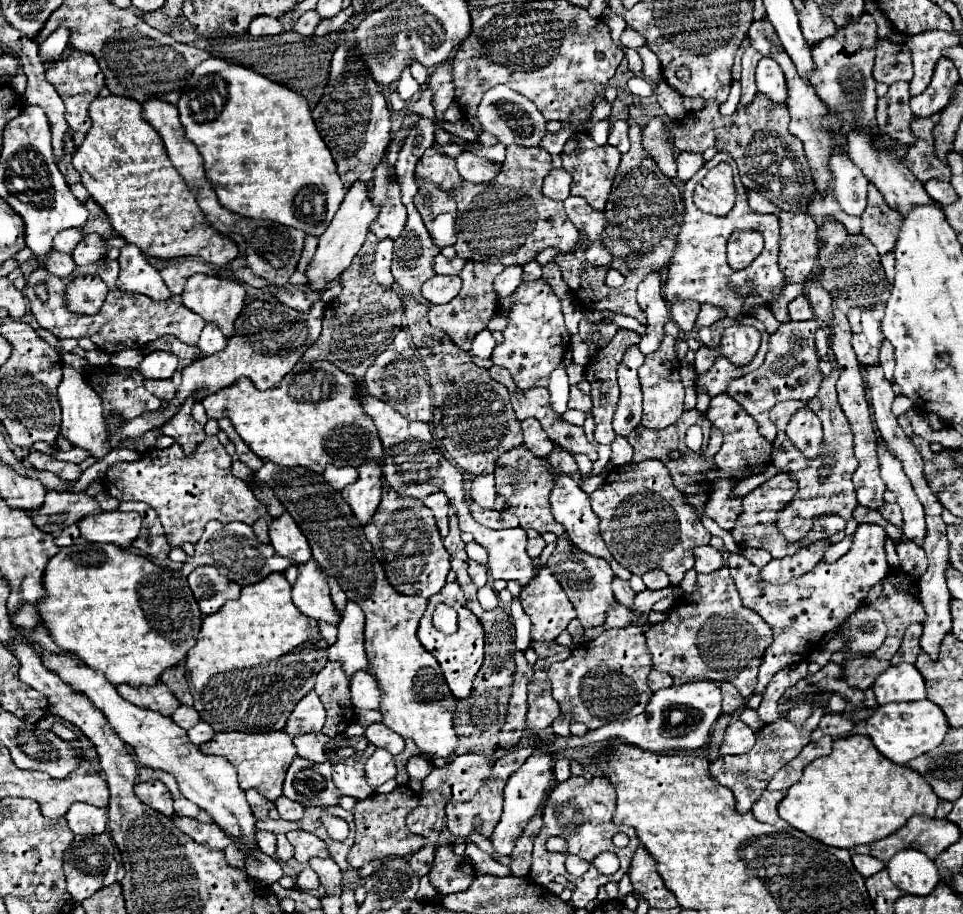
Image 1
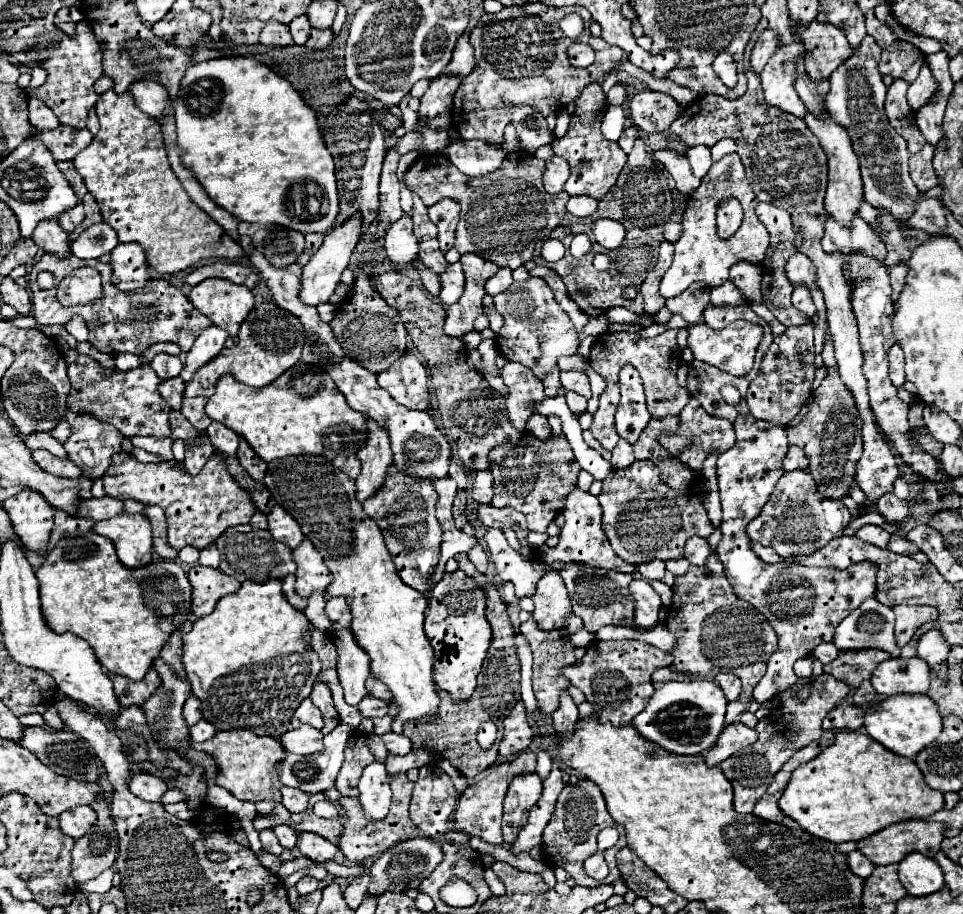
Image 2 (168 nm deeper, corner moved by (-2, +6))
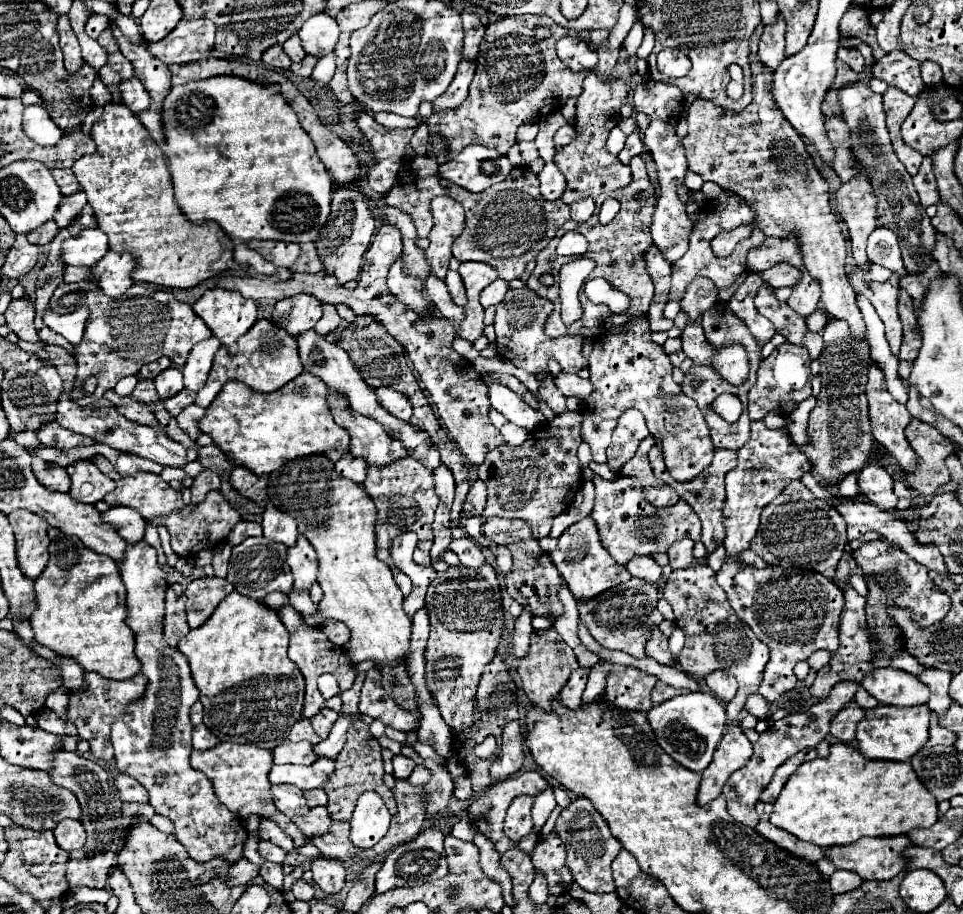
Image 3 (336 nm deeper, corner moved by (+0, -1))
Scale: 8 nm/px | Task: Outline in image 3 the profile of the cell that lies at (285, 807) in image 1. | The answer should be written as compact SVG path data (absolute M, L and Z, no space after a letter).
M272 785L272 801L280 813L286 817L296 817L296 815L306 815L306 799L302 791L294 785Z

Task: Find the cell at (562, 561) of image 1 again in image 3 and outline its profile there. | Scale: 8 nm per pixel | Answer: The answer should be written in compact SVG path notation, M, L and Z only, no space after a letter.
M630 579L598 595L598 599L590 599L590 603L578 603L580 619L586 623L594 639L598 639L598 643L602 643L606 649L620 649L642 659L646 657L644 645L650 639L650 631L664 621L662 613L656 609L658 599L660 595L656 583L648 583L644 579Z

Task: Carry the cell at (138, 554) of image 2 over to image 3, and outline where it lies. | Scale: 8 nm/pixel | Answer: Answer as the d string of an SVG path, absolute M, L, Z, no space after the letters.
M144 541L128 545L126 559L120 565L120 575L126 585L128 617L126 623L136 635L136 657L142 673L148 679L144 695L126 705L126 711L112 723L114 759L122 773L132 775L148 791L148 803L154 811L174 823L174 837L186 847L194 861L210 861L222 857L234 865L244 857L248 833L242 819L226 805L218 803L210 781L200 771L190 767L192 753L192 723L190 707L198 701L198 687L192 679L188 659L164 641L164 595L166 573L158 567L156 551Z

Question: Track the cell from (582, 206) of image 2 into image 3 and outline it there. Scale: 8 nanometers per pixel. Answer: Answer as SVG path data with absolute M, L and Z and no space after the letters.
M582 199L582 201L578 201L578 203L572 203L572 205L570 205L572 219L574 219L574 221L580 221L580 223L588 221L588 219L592 217L594 209L596 209L594 199Z

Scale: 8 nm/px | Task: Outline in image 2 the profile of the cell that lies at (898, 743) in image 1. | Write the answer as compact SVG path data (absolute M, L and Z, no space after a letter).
M896 694L884 698L878 704L868 706L864 726L868 736L878 740L884 748L892 750L898 756L914 758L920 750L932 744L942 732L942 716L936 702L926 694Z

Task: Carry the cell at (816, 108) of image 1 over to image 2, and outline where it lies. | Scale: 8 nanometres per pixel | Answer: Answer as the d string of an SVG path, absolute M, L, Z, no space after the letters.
M822 110L820 114L806 112L804 122L808 130L820 140L820 146L828 158L828 190L826 190L826 212L834 216L840 224L848 226L850 218L858 212L858 204L864 198L862 196L862 180L860 180L860 168L858 168L858 156L852 148L852 142L848 138L848 130L844 130L830 114L828 110Z

